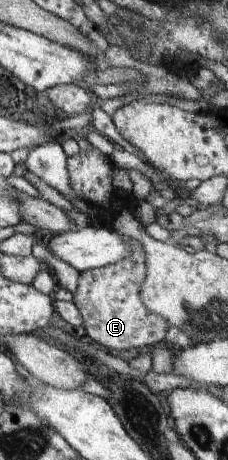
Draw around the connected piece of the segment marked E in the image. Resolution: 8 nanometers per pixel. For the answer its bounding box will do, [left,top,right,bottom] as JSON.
[73,236,169,351]

